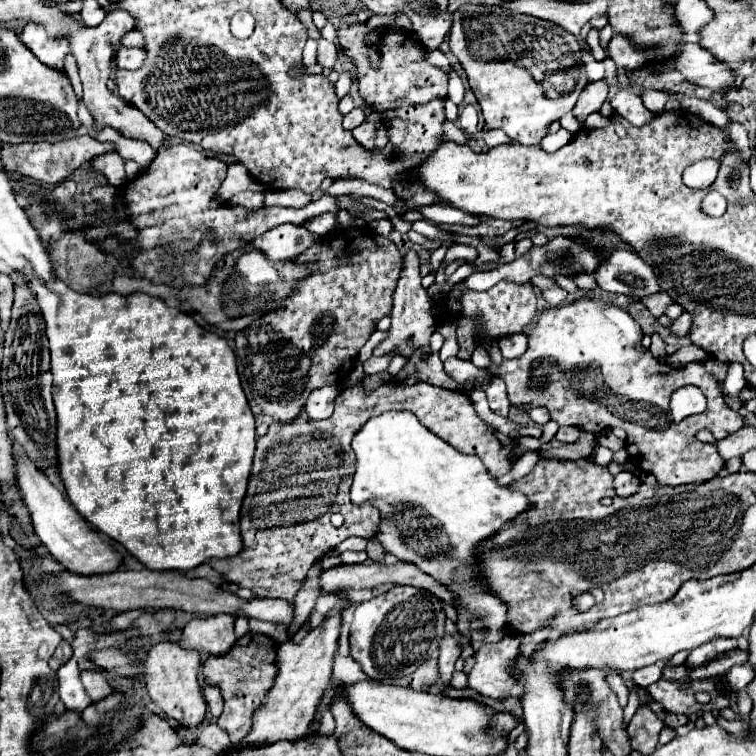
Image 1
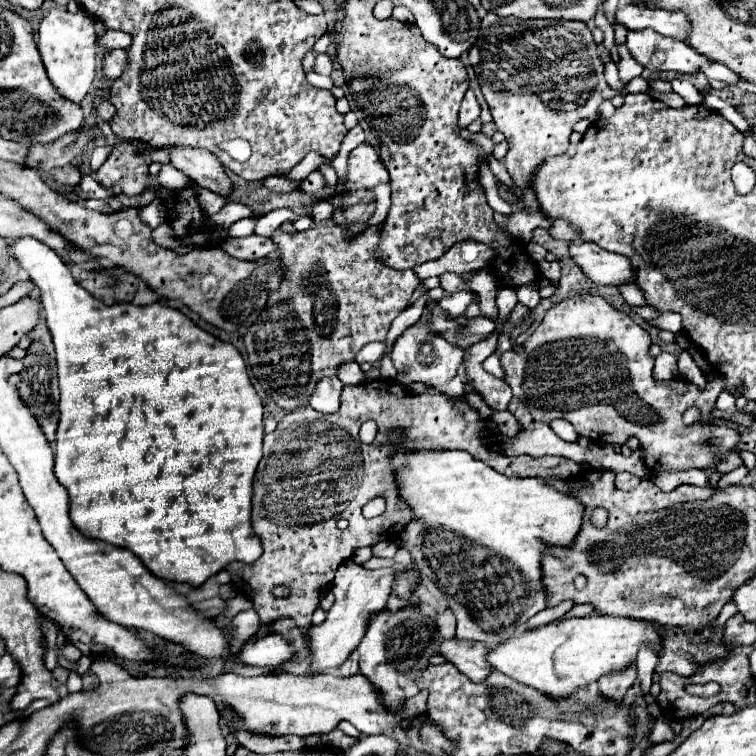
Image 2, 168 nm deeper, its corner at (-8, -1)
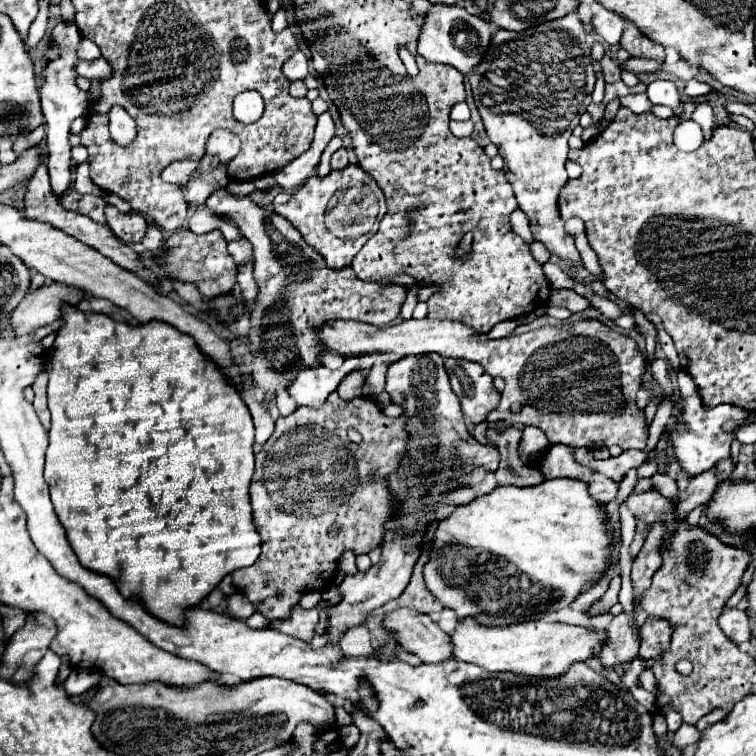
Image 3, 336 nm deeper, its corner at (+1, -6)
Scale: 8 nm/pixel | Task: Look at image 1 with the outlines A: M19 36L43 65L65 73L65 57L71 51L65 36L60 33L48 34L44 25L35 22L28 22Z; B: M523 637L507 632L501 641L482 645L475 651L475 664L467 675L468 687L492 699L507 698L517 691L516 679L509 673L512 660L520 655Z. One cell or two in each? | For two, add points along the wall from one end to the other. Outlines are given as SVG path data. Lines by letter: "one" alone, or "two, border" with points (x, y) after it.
A: one
B: one

